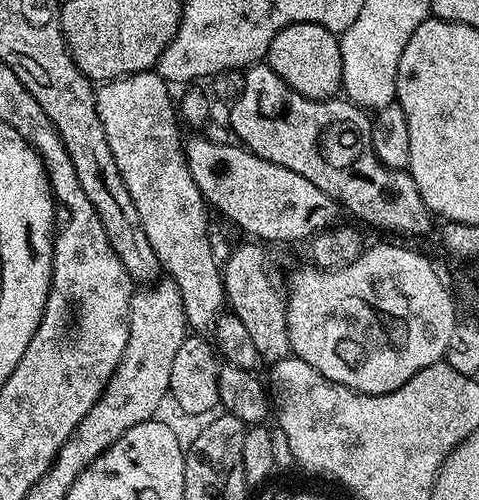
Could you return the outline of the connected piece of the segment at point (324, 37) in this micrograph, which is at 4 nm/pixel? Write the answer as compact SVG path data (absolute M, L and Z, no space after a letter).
M294 24L281 30L281 34L277 34L269 46L265 63L282 83L284 80L288 84L286 87L290 91L300 92L310 100L332 99L343 82L339 36L325 30L325 26Z

